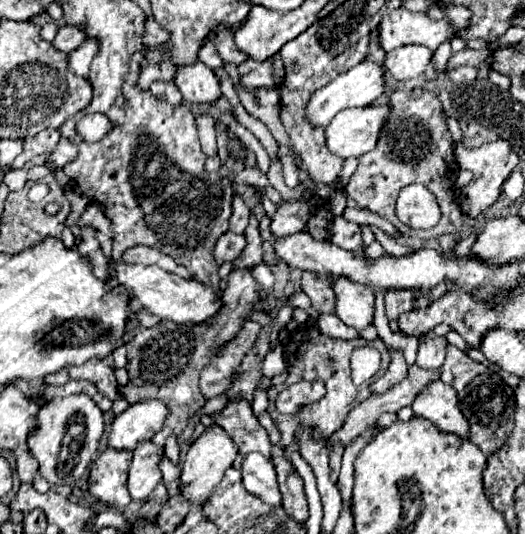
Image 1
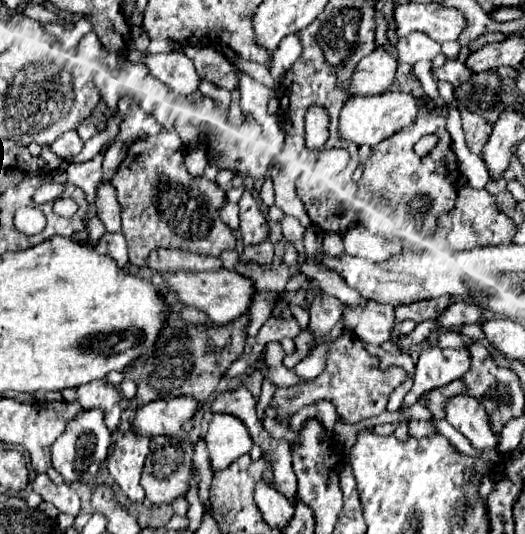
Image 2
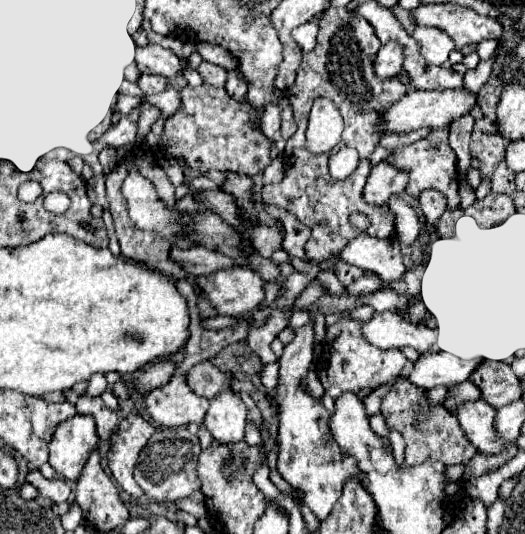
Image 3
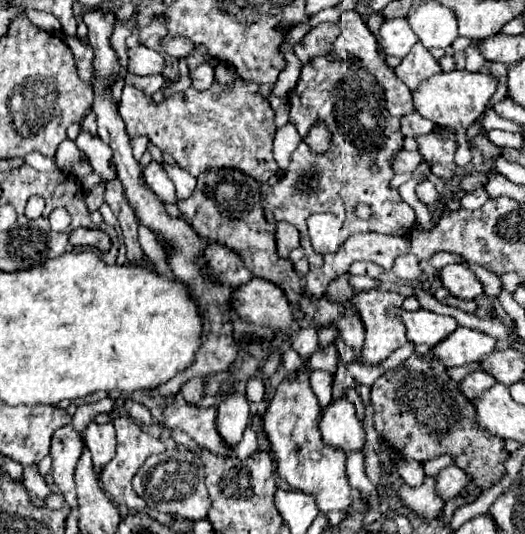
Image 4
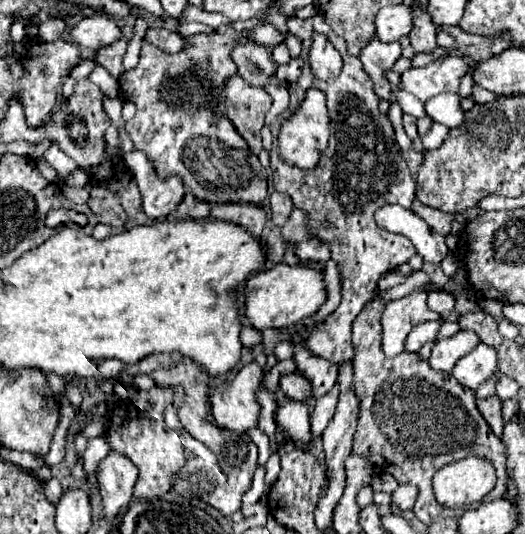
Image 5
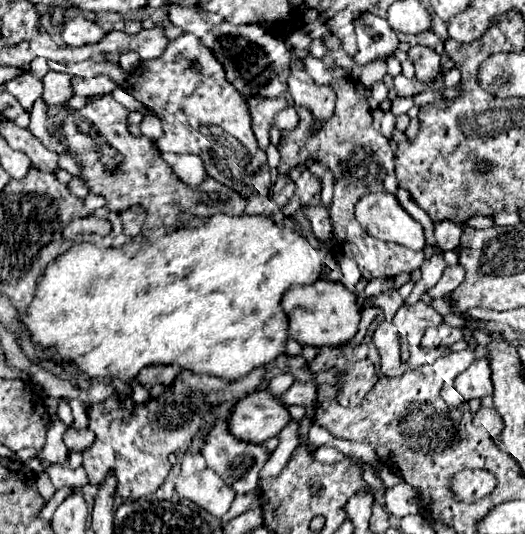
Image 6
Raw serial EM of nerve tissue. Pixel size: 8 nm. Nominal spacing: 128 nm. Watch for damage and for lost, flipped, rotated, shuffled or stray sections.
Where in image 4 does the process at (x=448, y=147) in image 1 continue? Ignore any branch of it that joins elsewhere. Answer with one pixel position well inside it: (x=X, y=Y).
(x=437, y=150)

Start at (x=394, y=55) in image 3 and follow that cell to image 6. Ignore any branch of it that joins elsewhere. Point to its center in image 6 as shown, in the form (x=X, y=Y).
(x=409, y=16)

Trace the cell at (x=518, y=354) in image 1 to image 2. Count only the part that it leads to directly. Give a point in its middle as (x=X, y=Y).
(x=508, y=336)

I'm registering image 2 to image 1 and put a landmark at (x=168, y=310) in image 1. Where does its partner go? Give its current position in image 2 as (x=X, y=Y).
(x=176, y=306)

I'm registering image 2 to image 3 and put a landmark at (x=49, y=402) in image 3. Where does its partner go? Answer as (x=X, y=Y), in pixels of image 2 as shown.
(x=55, y=405)

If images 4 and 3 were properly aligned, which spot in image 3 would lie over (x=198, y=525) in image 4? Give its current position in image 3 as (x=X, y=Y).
(x=197, y=502)

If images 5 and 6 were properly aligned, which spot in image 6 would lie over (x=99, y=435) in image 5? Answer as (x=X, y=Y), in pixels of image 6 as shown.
(x=91, y=435)

